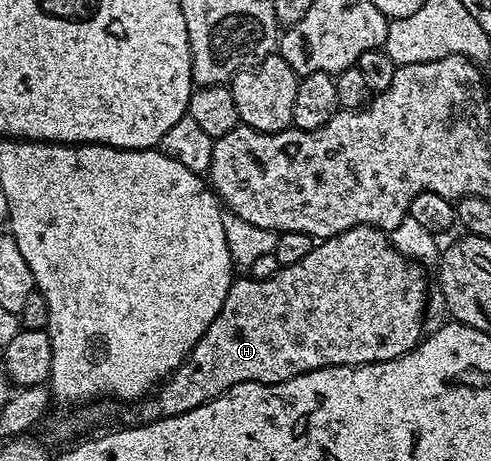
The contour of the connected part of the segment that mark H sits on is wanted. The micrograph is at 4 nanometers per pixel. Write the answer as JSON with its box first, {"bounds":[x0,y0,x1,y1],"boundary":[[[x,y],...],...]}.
{"bounds":[131,224,428,425],"boundary":[[[363,224],[331,236],[329,240],[313,243],[306,258],[283,265],[270,278],[233,279],[222,310],[218,310],[214,322],[210,322],[206,334],[202,334],[186,359],[155,391],[131,405],[132,416],[136,419],[133,421],[141,425],[181,416],[186,410],[194,410],[242,382],[277,384],[319,368],[377,364],[406,354],[420,343],[425,331],[428,280],[423,271],[417,261],[405,258],[392,245],[389,233],[383,228]]]}

